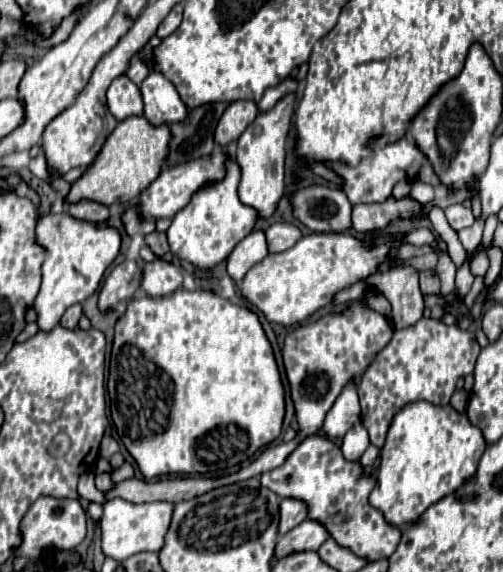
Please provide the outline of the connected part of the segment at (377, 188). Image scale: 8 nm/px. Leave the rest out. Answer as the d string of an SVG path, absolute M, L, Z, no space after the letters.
M401 137L395 143L381 147L373 157L361 159L361 163L357 167L349 167L343 161L327 161L325 167L333 169L335 175L339 175L345 181L343 191L345 191L347 199L353 205L357 205L357 203L383 203L383 201L387 201L391 197L391 191L397 185L397 181L403 181L405 177L409 181L417 179L423 163L427 163L427 157L421 153L421 149L411 139Z

